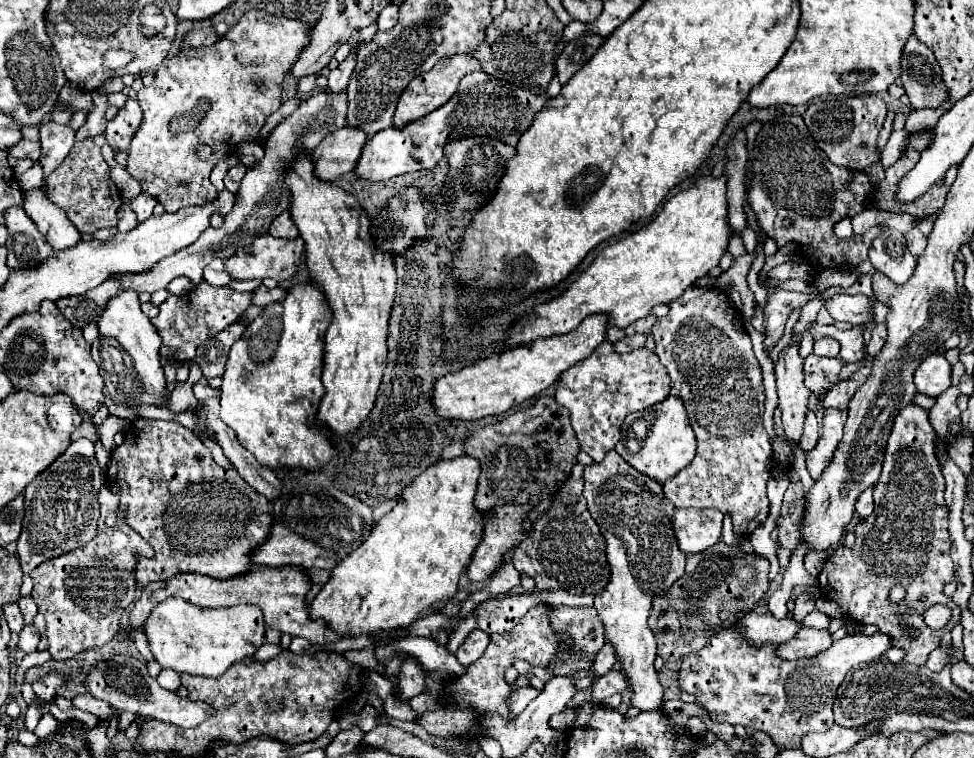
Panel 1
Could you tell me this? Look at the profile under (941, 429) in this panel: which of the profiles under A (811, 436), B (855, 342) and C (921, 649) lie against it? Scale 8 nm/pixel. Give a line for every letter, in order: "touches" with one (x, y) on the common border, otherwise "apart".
A: apart
B: apart
C: touches (932, 426)

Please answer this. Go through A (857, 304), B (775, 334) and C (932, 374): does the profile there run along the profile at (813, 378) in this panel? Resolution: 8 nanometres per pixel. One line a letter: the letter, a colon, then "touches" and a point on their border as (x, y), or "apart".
A: apart
B: apart
C: apart

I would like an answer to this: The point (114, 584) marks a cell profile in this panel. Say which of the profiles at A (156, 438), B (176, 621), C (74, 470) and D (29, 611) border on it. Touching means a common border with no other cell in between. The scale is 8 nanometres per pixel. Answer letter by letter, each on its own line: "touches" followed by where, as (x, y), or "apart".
A: touches (137, 533)
B: apart
C: touches (69, 550)
D: touches (35, 602)

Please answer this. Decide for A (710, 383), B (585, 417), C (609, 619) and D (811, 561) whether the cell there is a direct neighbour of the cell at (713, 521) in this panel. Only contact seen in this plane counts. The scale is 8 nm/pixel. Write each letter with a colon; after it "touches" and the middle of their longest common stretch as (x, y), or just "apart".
A: touches (701, 509)
B: apart
C: touches (675, 535)
D: apart

